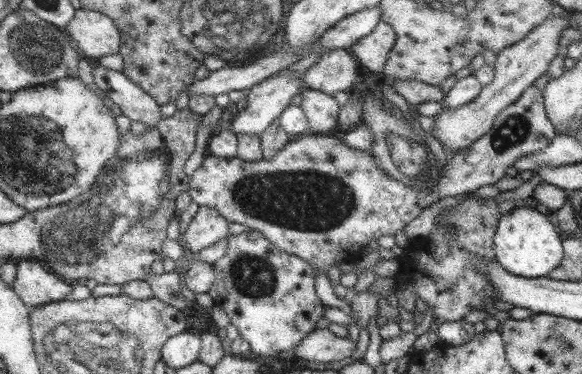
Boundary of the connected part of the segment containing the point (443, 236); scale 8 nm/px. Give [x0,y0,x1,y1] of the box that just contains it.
[348,198,499,329]

